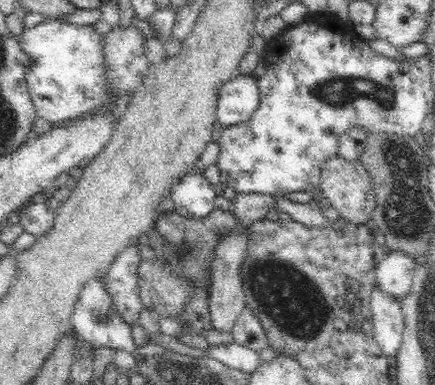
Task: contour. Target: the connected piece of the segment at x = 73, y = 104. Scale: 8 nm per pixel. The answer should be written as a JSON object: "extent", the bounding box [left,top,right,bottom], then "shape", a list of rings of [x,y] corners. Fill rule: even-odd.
{"extent":[19,18,111,123],"shape":[[[51,18],[22,31],[19,45],[30,56],[25,81],[38,117],[50,123],[74,120],[78,116],[88,116],[111,100],[104,75],[106,61],[102,59],[102,37],[91,26],[74,26]]]}

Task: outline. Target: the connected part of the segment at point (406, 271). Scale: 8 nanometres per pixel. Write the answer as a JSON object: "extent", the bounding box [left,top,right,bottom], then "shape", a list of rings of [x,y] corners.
{"extent":[375,250,416,300],"shape":[[[387,250],[375,268],[377,286],[396,300],[403,299],[411,289],[416,259],[402,251]]]}

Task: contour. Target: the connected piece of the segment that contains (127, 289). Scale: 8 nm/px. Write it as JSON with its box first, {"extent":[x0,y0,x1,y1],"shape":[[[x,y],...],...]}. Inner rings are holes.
{"extent":[103,242,143,328],"shape":[[[137,242],[129,244],[113,263],[109,266],[103,279],[104,287],[110,295],[110,301],[124,323],[130,328],[138,323],[143,311],[142,301],[138,297],[138,262],[139,245]]]}

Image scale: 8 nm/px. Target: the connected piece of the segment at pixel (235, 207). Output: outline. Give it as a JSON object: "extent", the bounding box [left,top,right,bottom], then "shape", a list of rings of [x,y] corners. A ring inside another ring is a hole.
{"extent":[229,192,280,228],"shape":[[[238,192],[231,201],[229,210],[236,222],[241,222],[244,228],[248,228],[256,220],[264,219],[276,197],[280,196]]]}

